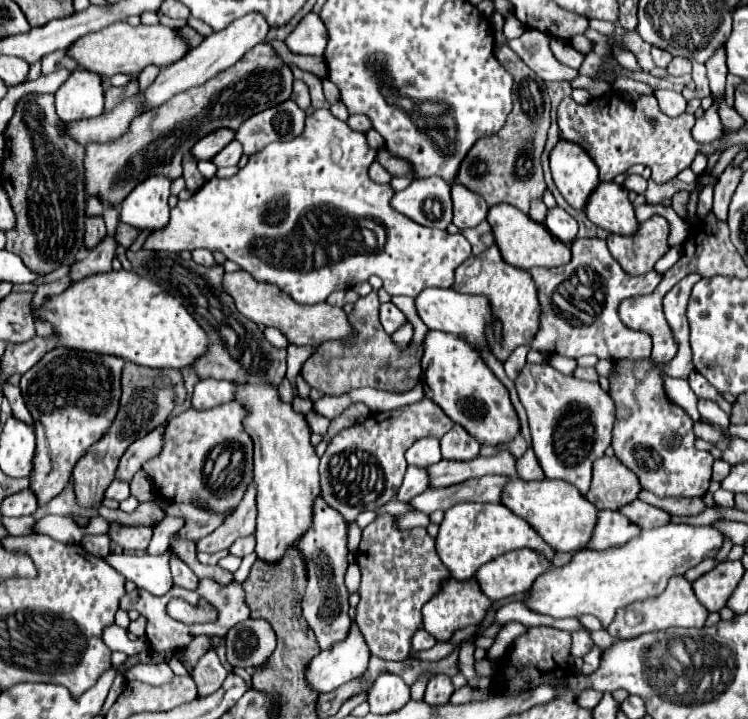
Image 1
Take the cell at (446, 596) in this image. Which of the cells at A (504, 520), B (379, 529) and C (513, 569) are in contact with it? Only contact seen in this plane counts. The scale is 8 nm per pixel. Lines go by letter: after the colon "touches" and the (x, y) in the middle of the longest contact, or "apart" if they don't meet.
A: touches (461, 580)
B: touches (430, 598)
C: touches (482, 589)

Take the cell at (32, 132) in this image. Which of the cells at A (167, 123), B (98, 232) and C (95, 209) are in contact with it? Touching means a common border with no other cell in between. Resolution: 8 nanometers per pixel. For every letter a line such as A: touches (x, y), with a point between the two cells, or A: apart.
A: touches (84, 172)
B: touches (84, 232)
C: touches (86, 207)

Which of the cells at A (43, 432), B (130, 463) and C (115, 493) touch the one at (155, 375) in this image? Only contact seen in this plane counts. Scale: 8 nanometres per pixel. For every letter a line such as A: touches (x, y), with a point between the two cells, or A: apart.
A: touches (110, 424)
B: touches (132, 443)
C: touches (107, 487)

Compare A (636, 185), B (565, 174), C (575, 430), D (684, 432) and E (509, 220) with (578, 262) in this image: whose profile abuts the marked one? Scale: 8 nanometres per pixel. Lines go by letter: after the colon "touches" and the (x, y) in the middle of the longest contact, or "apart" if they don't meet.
A: apart
B: apart
C: touches (520, 370)
D: touches (632, 360)
E: touches (557, 265)

